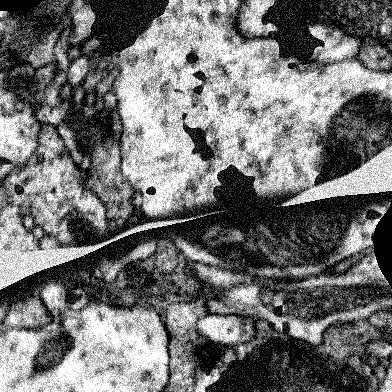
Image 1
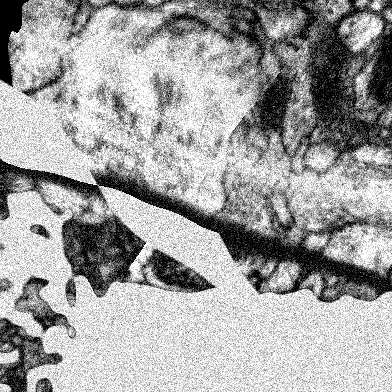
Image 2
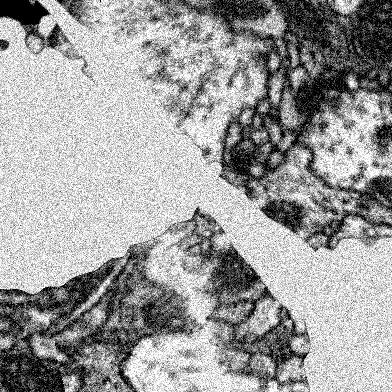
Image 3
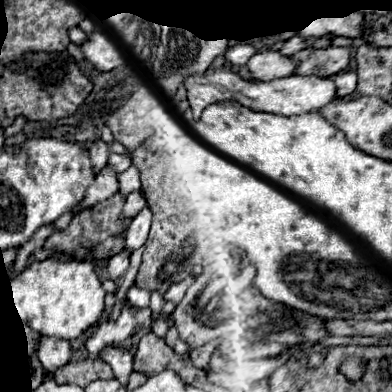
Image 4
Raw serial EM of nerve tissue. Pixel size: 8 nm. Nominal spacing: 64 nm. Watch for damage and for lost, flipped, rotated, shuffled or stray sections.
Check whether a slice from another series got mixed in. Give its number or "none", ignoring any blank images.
none

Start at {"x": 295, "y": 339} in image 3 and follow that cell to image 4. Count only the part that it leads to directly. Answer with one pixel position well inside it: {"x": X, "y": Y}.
{"x": 53, "y": 352}

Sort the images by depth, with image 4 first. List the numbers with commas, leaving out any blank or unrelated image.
4, 2, 1, 3

